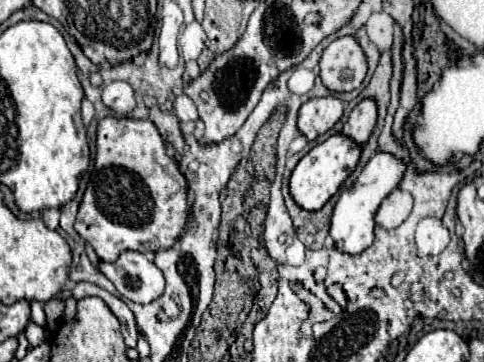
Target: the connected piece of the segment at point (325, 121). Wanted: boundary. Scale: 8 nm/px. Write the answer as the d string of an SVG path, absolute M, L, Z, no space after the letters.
M335 96L309 98L299 110L297 126L303 136L315 140L319 134L331 130L341 116L343 116L343 102L339 98Z

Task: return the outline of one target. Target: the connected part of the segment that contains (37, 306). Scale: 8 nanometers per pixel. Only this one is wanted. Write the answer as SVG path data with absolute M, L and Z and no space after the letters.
M37 300L31 302L31 322L37 326L45 326L45 312L43 312L41 302L37 302Z

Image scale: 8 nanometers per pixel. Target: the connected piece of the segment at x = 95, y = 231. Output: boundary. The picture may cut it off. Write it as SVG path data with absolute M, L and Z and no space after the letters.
M107 116L97 126L97 154L93 164L93 174L83 194L79 214L75 220L77 234L89 242L103 262L115 262L121 252L157 252L161 248L171 248L185 230L187 212L187 180L179 170L173 156L167 154L165 140L161 138L157 126L149 120L135 118L115 118Z

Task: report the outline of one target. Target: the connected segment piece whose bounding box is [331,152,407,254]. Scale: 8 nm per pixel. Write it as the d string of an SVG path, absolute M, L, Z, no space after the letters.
M375 152L373 158L363 168L363 172L359 174L359 178L353 182L353 186L341 192L339 202L335 204L335 210L333 210L333 218L331 218L331 236L335 240L335 246L341 252L359 254L371 246L377 208L383 202L383 198L389 196L391 190L399 186L405 174L405 168L407 168L405 160L395 158L389 152Z

